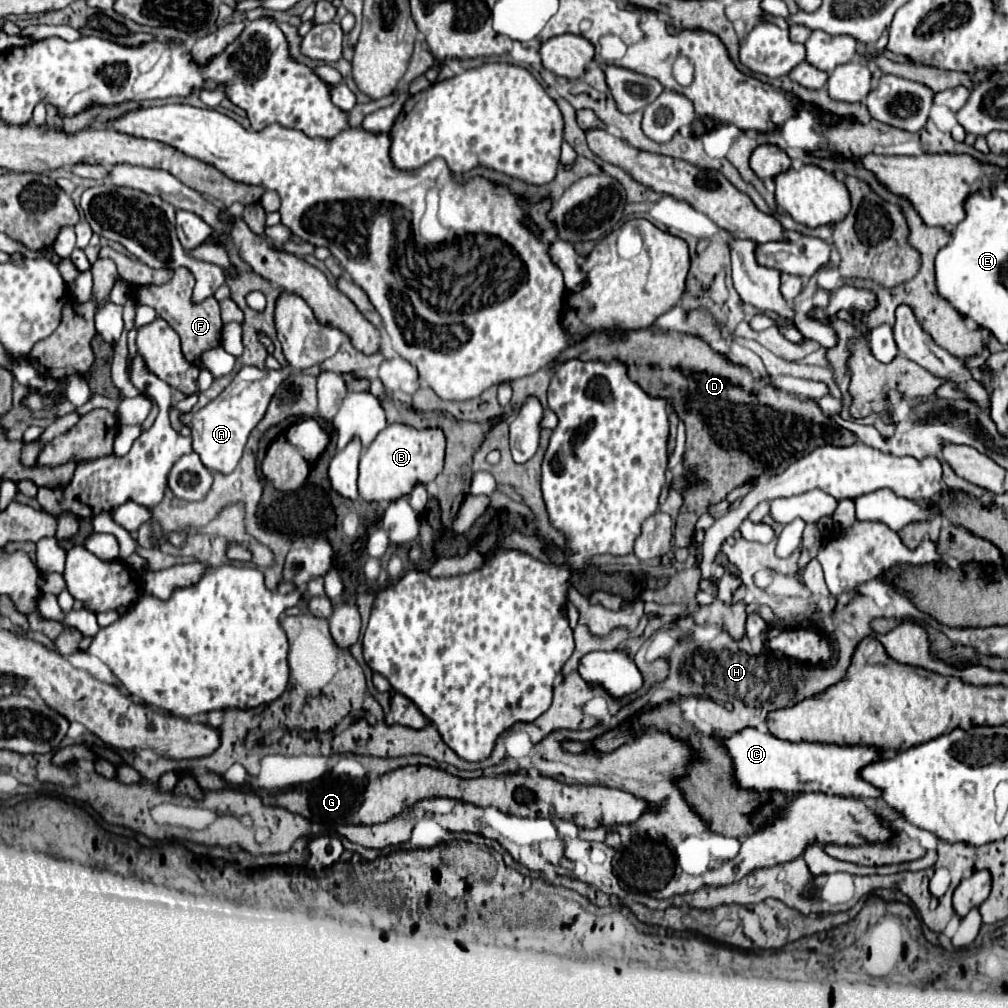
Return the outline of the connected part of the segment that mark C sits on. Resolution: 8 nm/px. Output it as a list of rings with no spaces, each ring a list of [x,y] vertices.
[[[745,728],[741,734],[733,734],[731,738],[723,740],[725,748],[729,750],[733,764],[735,764],[735,778],[739,786],[755,792],[785,792],[785,794],[797,794],[797,792],[823,792],[823,794],[835,794],[835,796],[855,796],[855,798],[881,798],[881,792],[873,788],[873,784],[865,784],[857,772],[865,768],[865,764],[871,764],[873,760],[881,760],[879,750],[869,746],[835,746],[835,744],[817,744],[817,742],[789,742],[779,740],[773,734],[761,734],[755,728]]]

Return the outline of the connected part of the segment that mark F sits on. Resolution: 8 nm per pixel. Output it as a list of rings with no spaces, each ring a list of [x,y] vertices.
[[[177,268],[173,272],[173,278],[169,282],[165,282],[161,286],[153,286],[153,284],[151,286],[141,286],[141,288],[137,288],[133,292],[133,298],[135,298],[137,304],[149,304],[149,306],[153,306],[157,310],[157,316],[165,318],[173,326],[173,330],[181,338],[181,348],[183,348],[185,358],[191,364],[199,366],[201,364],[199,358],[205,352],[221,346],[223,322],[221,322],[221,306],[219,306],[219,302],[213,296],[209,296],[203,302],[195,304],[193,302],[193,288],[195,288],[193,274],[187,268]]]

